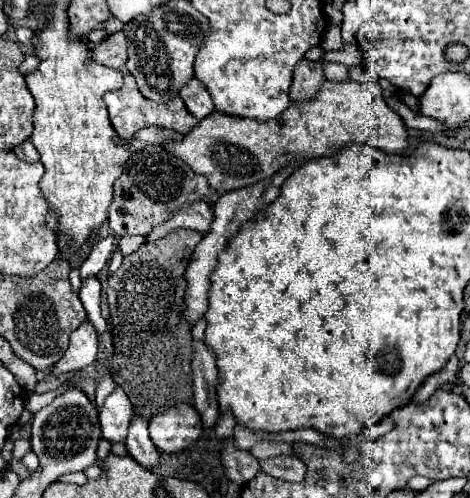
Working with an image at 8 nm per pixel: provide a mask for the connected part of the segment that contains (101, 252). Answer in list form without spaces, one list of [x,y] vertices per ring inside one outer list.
[[[108,236],[108,238],[102,238],[90,252],[90,256],[84,260],[84,264],[80,266],[80,278],[86,280],[90,276],[96,276],[110,260],[112,256],[112,250],[114,250],[114,236]]]

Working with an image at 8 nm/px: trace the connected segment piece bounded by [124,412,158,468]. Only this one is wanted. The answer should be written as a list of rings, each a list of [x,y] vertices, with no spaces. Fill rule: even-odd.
[[[136,412],[132,414],[132,422],[128,426],[128,436],[124,444],[128,448],[128,454],[142,466],[150,468],[158,462],[158,450],[156,446],[152,446],[152,440],[148,436],[148,422],[140,418]]]

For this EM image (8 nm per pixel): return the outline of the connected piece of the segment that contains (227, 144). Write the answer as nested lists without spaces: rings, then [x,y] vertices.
[[[324,80],[312,100],[292,100],[278,118],[260,122],[214,112],[202,118],[182,140],[164,140],[160,146],[176,158],[182,158],[196,174],[206,176],[214,190],[230,192],[272,176],[294,158],[332,156],[350,142],[364,142],[388,154],[400,154],[408,146],[406,138],[402,118],[386,104],[378,84]]]

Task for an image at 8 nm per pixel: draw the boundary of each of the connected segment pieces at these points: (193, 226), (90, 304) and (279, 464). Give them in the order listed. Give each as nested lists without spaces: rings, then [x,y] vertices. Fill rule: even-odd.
[[[206,202],[184,204],[184,206],[180,206],[180,210],[174,210],[168,220],[158,224],[152,230],[152,234],[146,236],[146,242],[154,242],[176,228],[190,228],[190,230],[198,230],[198,232],[206,234],[210,230],[212,218],[214,218],[214,212]]]
[[[90,278],[88,282],[82,282],[82,290],[80,290],[80,300],[84,304],[84,310],[88,314],[88,318],[94,322],[98,334],[106,332],[106,320],[100,314],[100,282],[96,278]]]
[[[274,456],[260,460],[260,470],[286,482],[302,482],[306,474],[306,466],[296,456]]]

